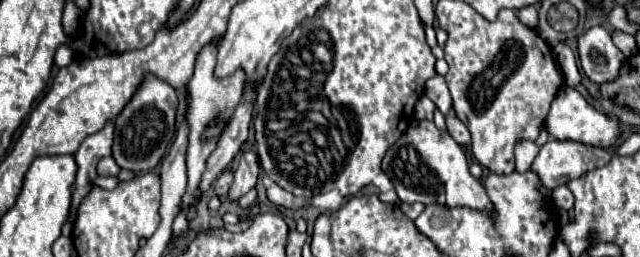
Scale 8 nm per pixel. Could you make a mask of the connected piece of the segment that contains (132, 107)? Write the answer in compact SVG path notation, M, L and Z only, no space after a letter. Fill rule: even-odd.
M146 76L138 92L132 96L132 100L116 118L112 156L120 168L128 168L138 174L144 170L152 170L162 160L162 156L174 142L176 108L178 108L176 90L154 76Z

